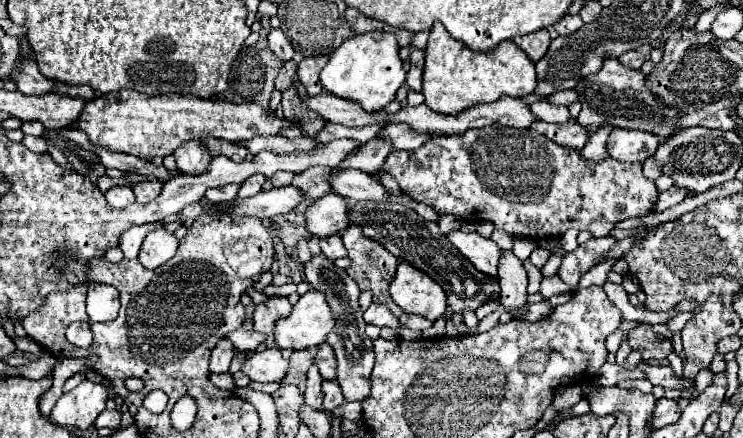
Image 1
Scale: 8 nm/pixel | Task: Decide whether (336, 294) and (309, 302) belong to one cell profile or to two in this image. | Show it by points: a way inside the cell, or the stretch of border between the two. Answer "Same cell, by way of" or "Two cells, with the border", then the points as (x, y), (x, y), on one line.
Two cells, with the border (312, 289), (322, 291), (336, 318), (335, 327), (326, 337), (326, 342)

